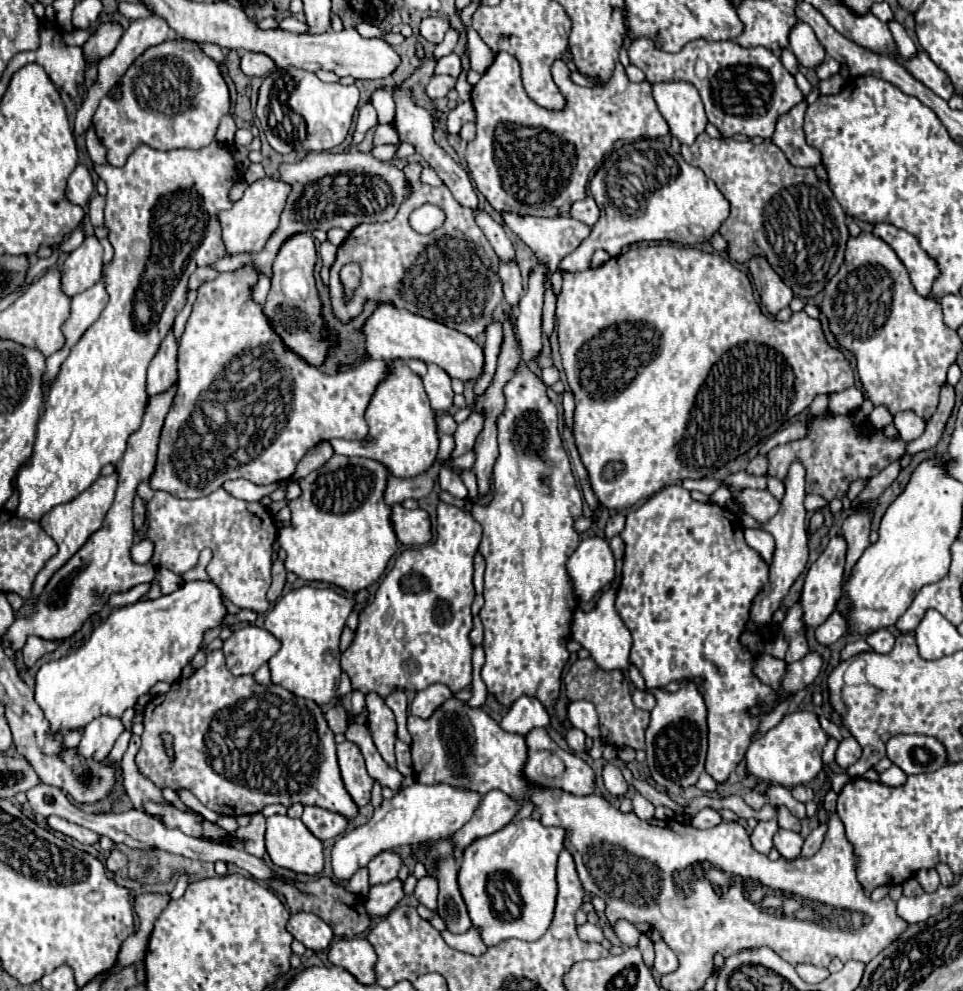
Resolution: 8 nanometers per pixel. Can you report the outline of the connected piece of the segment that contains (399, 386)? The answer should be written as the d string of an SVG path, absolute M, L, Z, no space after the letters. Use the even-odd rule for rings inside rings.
M403 359L389 361L389 373L377 385L371 397L365 419L369 423L369 435L373 441L361 445L361 441L343 443L333 439L331 445L335 453L347 457L369 457L383 463L395 477L417 477L425 473L437 457L439 435L435 425L435 413L429 407L427 393L423 389L421 377L415 375Z

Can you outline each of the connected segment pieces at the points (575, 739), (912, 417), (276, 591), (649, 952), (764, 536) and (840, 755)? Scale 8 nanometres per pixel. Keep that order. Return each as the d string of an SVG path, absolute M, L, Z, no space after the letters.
M569 729L565 741L573 751L585 751L585 733L581 729Z
M903 411L895 415L895 427L903 441L913 441L925 431L925 421L911 411Z
M277 557L277 559L273 561L273 583L271 583L269 591L267 591L267 599L269 599L271 605L273 605L273 603L277 601L277 597L281 595L283 585L285 585L285 567L283 567L283 559Z
M641 931L641 937L639 937L639 951L643 953L643 959L645 959L645 963L651 967L653 965L653 959L655 959L655 953L653 953L653 941L649 939L649 935L647 933L643 933Z
M745 529L745 541L753 551L757 551L761 555L761 559L765 563L771 563L775 541L769 533L765 533L761 529Z
M851 735L845 737L845 739L839 743L837 753L835 753L837 765L843 767L843 769L847 769L847 767L851 767L859 757L861 757L861 747L859 747L859 743L857 743Z

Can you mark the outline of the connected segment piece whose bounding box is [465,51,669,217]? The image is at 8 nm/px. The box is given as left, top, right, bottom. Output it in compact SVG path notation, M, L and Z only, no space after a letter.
M501 51L497 53L493 65L483 73L481 81L471 91L471 103L475 107L475 139L467 143L465 161L467 171L479 193L495 207L497 211L511 213L537 213L537 207L551 207L553 215L569 215L571 206L579 199L585 199L587 183L591 173L601 167L603 159L611 153L617 139L634 142L639 139L657 139L669 133L669 125L657 111L655 99L651 95L651 83L631 83L625 75L625 67L617 61L611 79L599 87L579 87L571 81L569 67L559 59L551 67L553 79L562 95L567 100L565 111L545 111L535 105L523 85L521 85L521 69L513 55Z

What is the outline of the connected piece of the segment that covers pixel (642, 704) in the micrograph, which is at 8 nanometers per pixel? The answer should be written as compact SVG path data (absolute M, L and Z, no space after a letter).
M635 691L633 693L633 703L639 707L639 709L645 709L645 711L651 711L655 707L655 697L651 693L645 693L645 691Z

